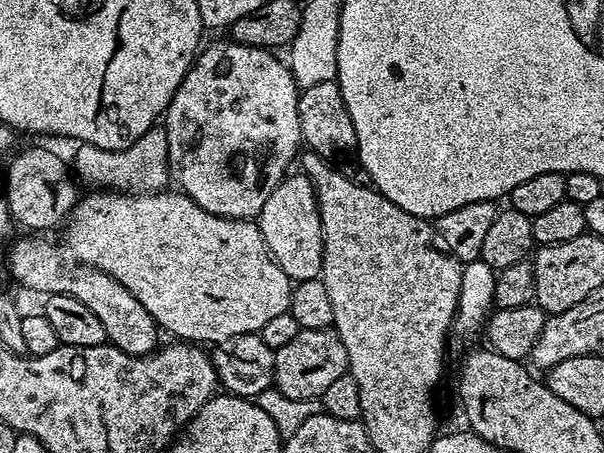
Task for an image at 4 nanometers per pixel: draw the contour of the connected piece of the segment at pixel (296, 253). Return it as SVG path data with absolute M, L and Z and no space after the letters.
M303 173L286 174L278 187L267 197L255 220L263 233L263 241L270 255L287 273L290 281L316 279L321 274L323 261L323 233L313 182Z

